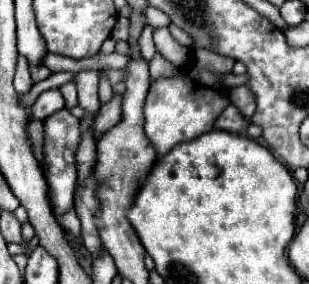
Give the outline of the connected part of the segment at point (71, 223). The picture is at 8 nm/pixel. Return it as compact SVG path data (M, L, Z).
M71 211L69 215L61 215L61 225L63 227L67 227L73 235L81 235L81 223L79 223L79 219L77 219L77 215Z

